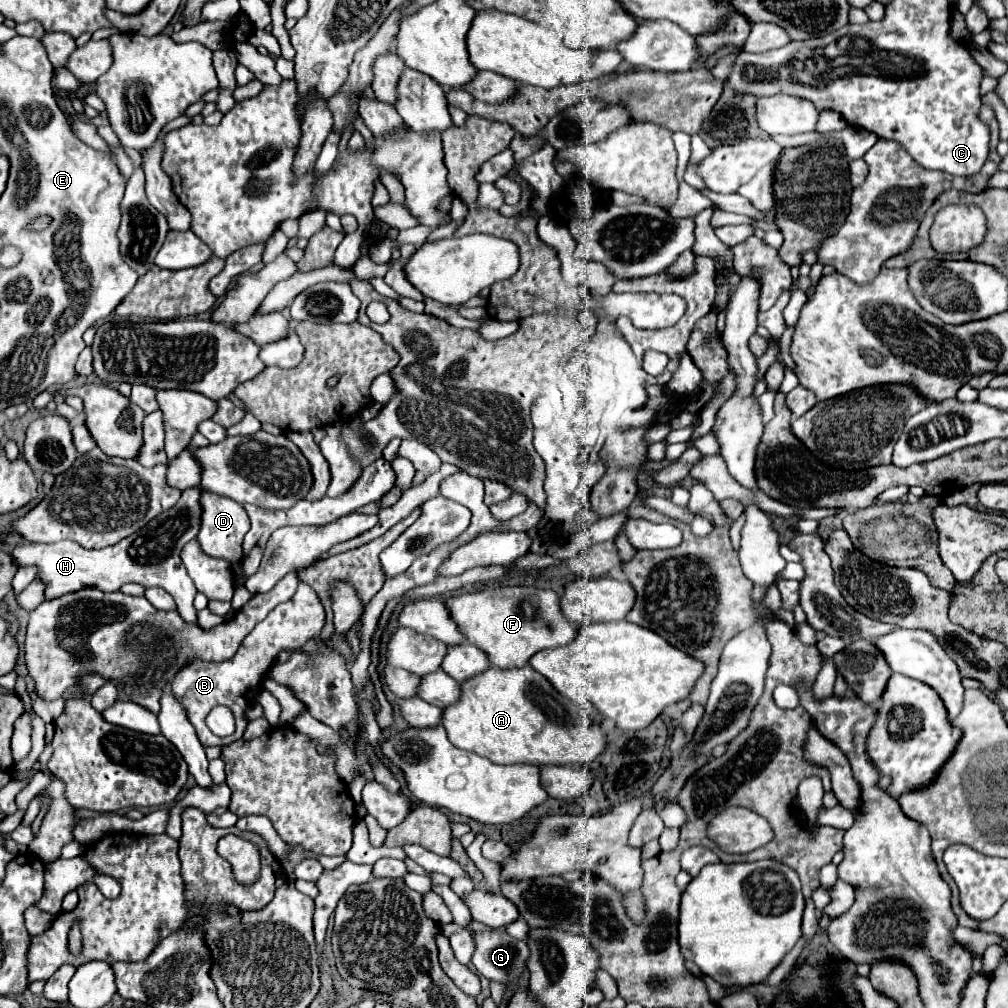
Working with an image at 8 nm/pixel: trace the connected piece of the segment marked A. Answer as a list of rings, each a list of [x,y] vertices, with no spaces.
[[[491,668],[461,684],[461,700],[443,710],[443,728],[453,746],[489,758],[497,764],[591,764],[605,748],[605,736],[599,728],[601,716],[589,714],[563,698],[539,672],[525,668]]]

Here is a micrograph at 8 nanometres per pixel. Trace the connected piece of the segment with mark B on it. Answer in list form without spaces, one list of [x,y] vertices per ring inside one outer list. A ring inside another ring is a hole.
[[[301,582],[295,596],[289,602],[283,602],[277,608],[273,608],[269,612],[269,616],[251,630],[251,634],[241,642],[237,654],[231,660],[225,660],[225,662],[195,660],[193,664],[189,664],[181,672],[177,672],[177,676],[171,682],[173,696],[179,704],[183,704],[183,708],[189,716],[189,722],[197,728],[197,738],[203,742],[205,748],[207,746],[225,746],[225,744],[231,744],[231,742],[241,739],[247,727],[245,712],[255,702],[257,694],[261,692],[263,680],[265,680],[267,672],[271,670],[279,652],[301,648],[309,638],[317,636],[323,626],[325,626],[325,608],[323,608],[317,592],[313,592],[313,588],[309,588],[309,584]],[[219,704],[231,708],[231,712],[237,720],[235,732],[225,738],[215,736],[205,724],[205,718],[211,712],[211,708],[215,708]]]

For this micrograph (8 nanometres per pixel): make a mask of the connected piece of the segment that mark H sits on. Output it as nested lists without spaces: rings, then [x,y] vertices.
[[[189,488],[181,494],[177,504],[157,518],[153,518],[145,528],[127,536],[117,546],[101,548],[101,550],[87,550],[77,546],[75,542],[55,542],[55,544],[27,544],[11,548],[9,552],[17,560],[19,566],[37,564],[41,572],[37,574],[41,580],[47,582],[45,598],[57,598],[69,592],[77,592],[83,586],[93,586],[101,592],[117,592],[127,582],[137,582],[145,588],[159,586],[165,588],[176,602],[177,611],[183,620],[197,622],[197,611],[193,600],[197,590],[191,578],[181,564],[179,552],[181,548],[197,536],[201,530],[201,488]]]

